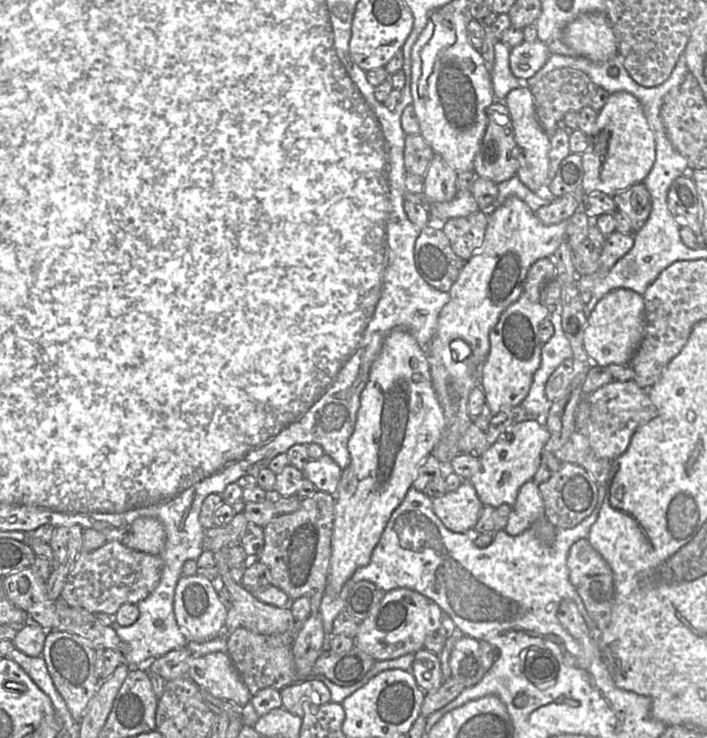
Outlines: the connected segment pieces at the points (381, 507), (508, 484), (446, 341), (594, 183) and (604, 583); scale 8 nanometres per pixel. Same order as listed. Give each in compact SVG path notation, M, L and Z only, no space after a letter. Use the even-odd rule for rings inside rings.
M407 330L392 331L371 366L369 380L361 393L354 430L348 441L350 463L342 472L335 495L327 591L340 592L357 569L369 564L388 520L412 487L421 463L442 439L445 427L446 418L433 389L425 350Z
M528 420L501 433L480 457L479 469L468 479L484 507L513 506L521 486L532 481L538 470L543 448L550 434L544 424Z
M515 196L497 203L491 210L488 210L488 213L489 218L483 244L474 256L465 263L449 291L450 300L440 312L435 335L438 340L443 342L443 345L440 345L440 355L442 356L442 363L450 375L455 380L478 378L479 385L480 369L490 351L489 334L491 330L497 324L503 311L523 294L524 282L531 266L541 258L552 257L560 244L566 241L568 222L567 219L558 224L544 225L529 206ZM454 339L463 339L469 344L471 356L467 360L457 362L453 359L450 343Z
M628 92L612 93L598 112L593 134L589 136L588 147L582 154L584 175L581 188L585 195L603 193L613 197L634 184L643 183L653 167L655 156L655 137L639 100Z
M587 539L576 541L569 549L567 557L569 580L575 588L590 618L599 630L605 629L611 620L614 604L614 582L611 568L601 554Z

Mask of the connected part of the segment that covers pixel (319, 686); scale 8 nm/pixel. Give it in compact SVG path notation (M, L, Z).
M307 679L280 690L282 707L292 714L304 717L315 713L320 706L331 701L329 688L318 679Z

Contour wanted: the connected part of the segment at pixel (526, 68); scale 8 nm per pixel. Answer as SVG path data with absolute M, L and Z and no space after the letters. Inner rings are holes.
M540 40L522 42L511 50L510 69L517 78L528 80L545 65L550 55L549 47Z

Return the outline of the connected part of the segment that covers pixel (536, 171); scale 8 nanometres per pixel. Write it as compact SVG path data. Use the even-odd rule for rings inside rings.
M527 87L514 89L507 94L503 103L510 113L515 141L522 151L522 161L516 177L531 191L545 192L549 184L547 175L551 142L536 116L532 92Z

